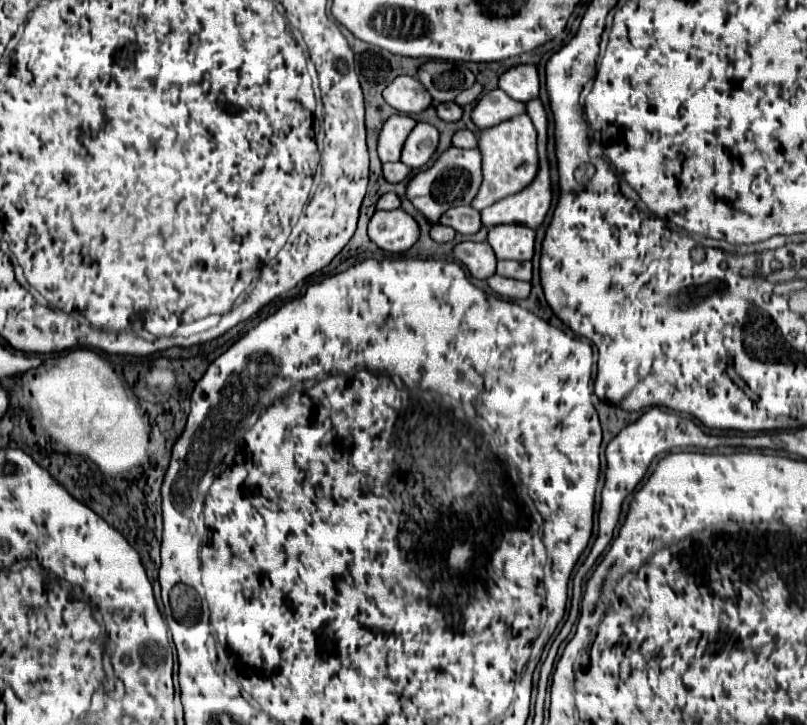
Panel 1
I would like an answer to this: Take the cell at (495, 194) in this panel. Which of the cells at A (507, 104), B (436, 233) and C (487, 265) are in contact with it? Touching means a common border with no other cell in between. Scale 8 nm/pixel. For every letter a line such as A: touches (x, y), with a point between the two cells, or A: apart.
A: touches (503, 121)
B: apart
C: apart

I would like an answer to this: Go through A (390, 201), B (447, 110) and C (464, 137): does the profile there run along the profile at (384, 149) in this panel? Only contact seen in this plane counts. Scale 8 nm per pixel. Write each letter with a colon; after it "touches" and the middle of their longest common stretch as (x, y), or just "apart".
A: apart
B: apart
C: apart

